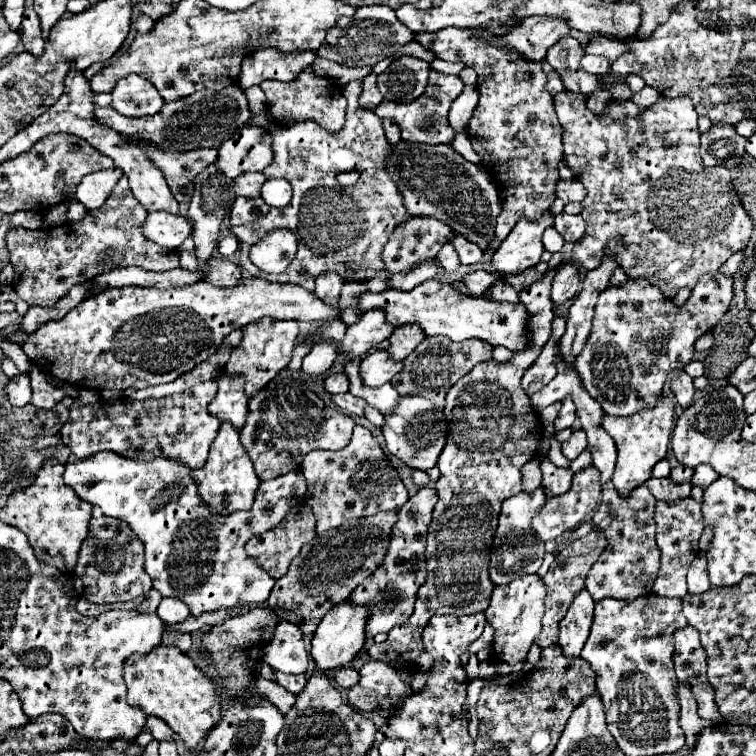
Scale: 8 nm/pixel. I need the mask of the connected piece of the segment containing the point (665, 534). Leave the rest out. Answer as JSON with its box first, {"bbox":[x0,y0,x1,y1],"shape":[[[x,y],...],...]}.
{"bbox":[653,497,703,599],"shape":[[[691,497],[679,503],[657,503],[655,523],[657,523],[657,545],[661,549],[661,569],[655,577],[653,593],[659,597],[679,597],[681,599],[687,593],[687,581],[685,581],[687,569],[699,553],[699,537],[703,533],[701,503],[693,501]]]}

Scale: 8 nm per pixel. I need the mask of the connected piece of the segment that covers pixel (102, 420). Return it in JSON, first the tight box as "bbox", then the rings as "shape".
{"bbox":[61,381,219,469],"shape":[[[217,381],[199,383],[179,395],[163,399],[133,401],[127,397],[115,401],[97,401],[95,405],[73,403],[69,407],[69,427],[61,431],[61,441],[73,451],[73,455],[87,459],[99,451],[111,451],[129,459],[155,459],[167,457],[189,469],[203,467],[207,461],[209,445],[215,441],[219,421],[209,415],[207,407],[215,399]]]}

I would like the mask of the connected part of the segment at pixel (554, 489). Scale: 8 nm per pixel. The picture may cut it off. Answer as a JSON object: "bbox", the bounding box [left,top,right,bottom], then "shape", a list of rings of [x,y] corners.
{"bbox":[541,459,573,497],"shape":[[[543,459],[541,473],[543,473],[543,491],[547,497],[557,497],[571,489],[571,477],[573,477],[571,469],[555,467],[551,459]]]}

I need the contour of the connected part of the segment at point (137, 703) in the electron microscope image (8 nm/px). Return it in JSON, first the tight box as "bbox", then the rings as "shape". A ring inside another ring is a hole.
{"bbox":[125,647,221,751],"shape":[[[157,647],[149,655],[135,655],[125,663],[125,683],[127,683],[127,701],[133,707],[139,707],[145,715],[155,715],[163,719],[183,741],[189,751],[195,751],[207,733],[221,719],[221,695],[217,683],[203,673],[185,653],[175,647]]]}

